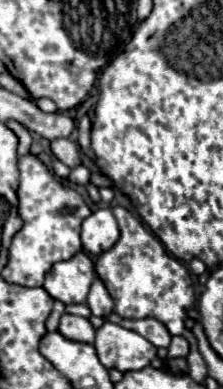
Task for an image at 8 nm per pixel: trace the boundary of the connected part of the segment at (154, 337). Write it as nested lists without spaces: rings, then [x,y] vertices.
[[[111,314],[109,320],[113,324],[119,324],[123,328],[129,328],[129,330],[135,330],[137,334],[141,334],[143,338],[147,338],[153,346],[169,346],[171,342],[171,334],[169,330],[155,318],[141,318],[141,320],[129,320],[129,318],[119,318],[119,314]]]

